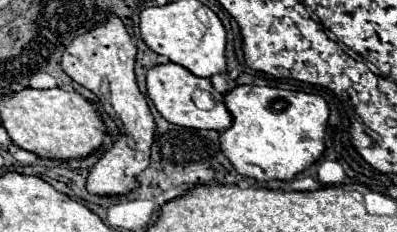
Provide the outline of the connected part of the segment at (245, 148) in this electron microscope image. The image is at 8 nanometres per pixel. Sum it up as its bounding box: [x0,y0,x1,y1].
[219,85,329,181]

